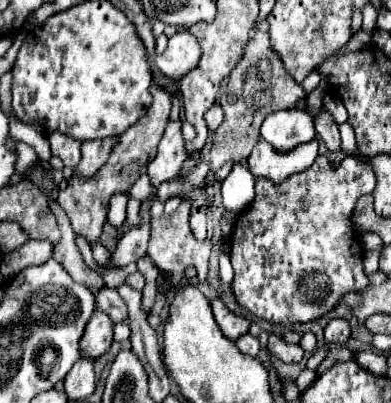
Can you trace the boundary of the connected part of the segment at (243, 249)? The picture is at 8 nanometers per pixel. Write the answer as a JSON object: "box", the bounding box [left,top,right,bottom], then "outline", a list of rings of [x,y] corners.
{"box":[229,155,375,325],"outline":[[[319,155],[307,171],[293,173],[281,183],[257,177],[255,199],[239,213],[229,239],[231,265],[235,271],[231,289],[237,303],[261,319],[277,325],[289,325],[315,321],[335,309],[347,293],[367,289],[369,279],[363,269],[365,251],[353,229],[351,217],[357,199],[369,195],[373,187],[375,175],[371,165],[357,157],[345,157],[339,165],[335,165],[327,155]]]}

